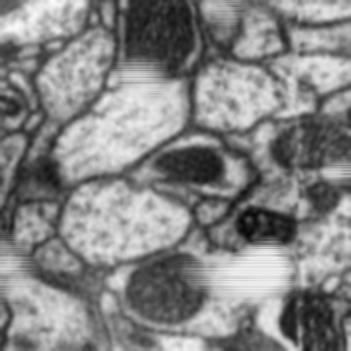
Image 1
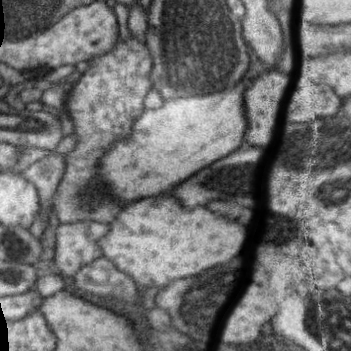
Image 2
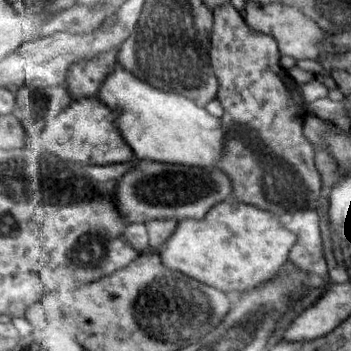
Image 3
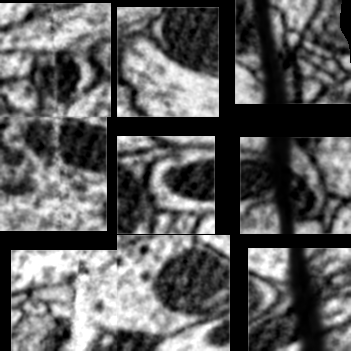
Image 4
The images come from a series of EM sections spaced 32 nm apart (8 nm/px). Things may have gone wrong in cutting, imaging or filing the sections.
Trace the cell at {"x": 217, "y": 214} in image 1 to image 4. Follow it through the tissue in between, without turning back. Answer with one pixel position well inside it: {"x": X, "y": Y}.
{"x": 161, "y": 222}

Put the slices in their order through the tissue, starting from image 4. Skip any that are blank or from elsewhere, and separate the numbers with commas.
4, 3, 2, 1

